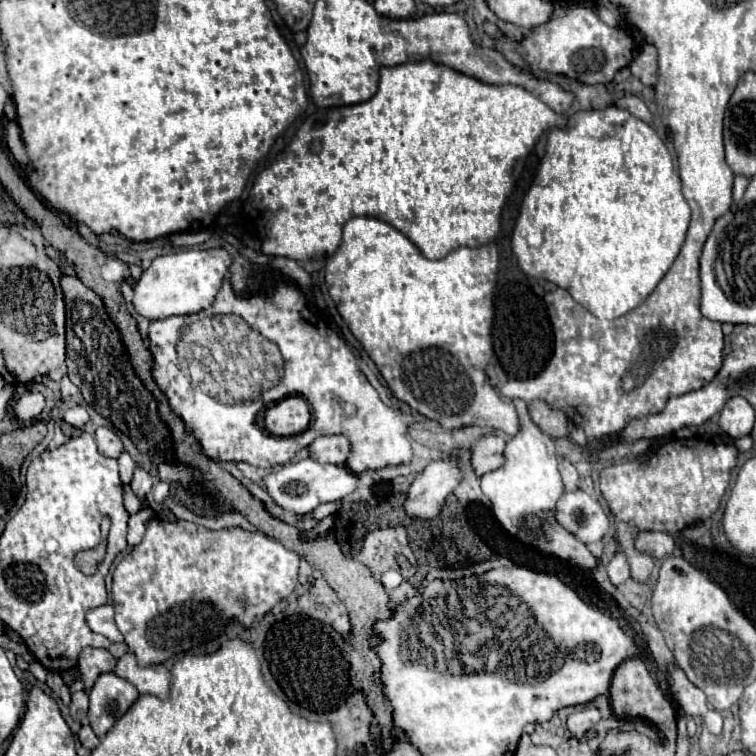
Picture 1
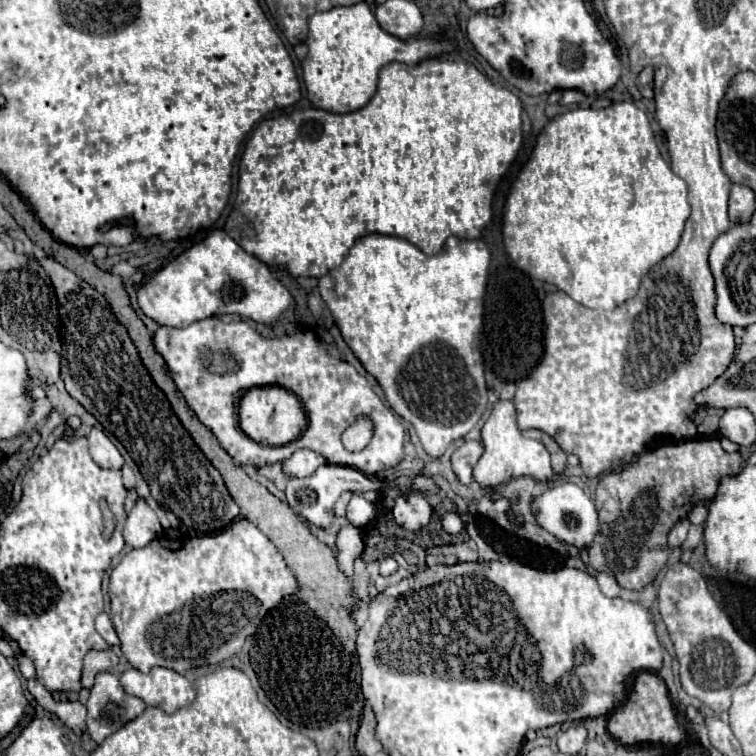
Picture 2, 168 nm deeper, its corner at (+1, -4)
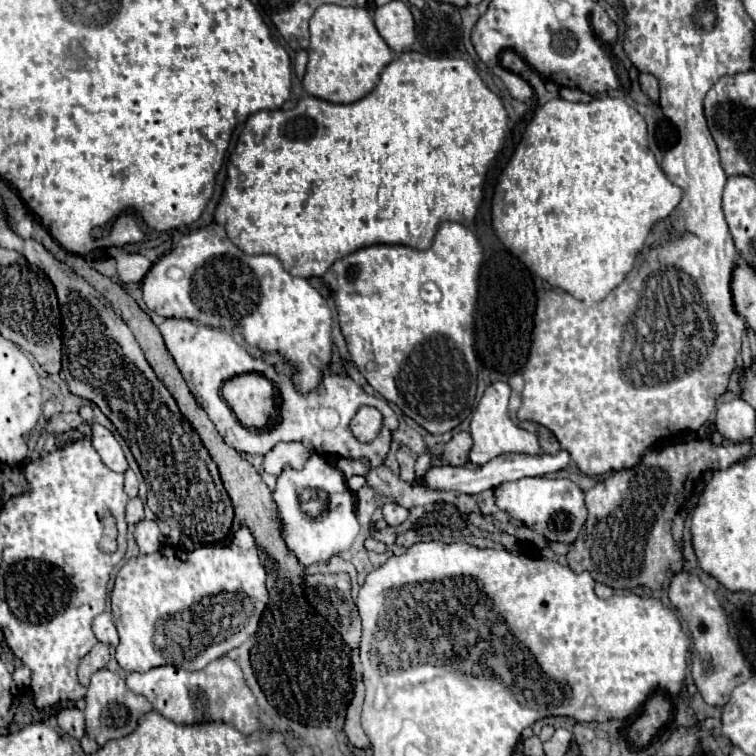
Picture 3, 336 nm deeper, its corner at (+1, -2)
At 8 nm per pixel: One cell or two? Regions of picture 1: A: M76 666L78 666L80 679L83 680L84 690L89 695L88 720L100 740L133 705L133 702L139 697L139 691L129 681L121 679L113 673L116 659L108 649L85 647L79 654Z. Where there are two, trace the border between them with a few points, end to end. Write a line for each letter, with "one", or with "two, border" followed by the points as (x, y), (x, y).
A: two, border (112, 672), (103, 672), (88, 691)

